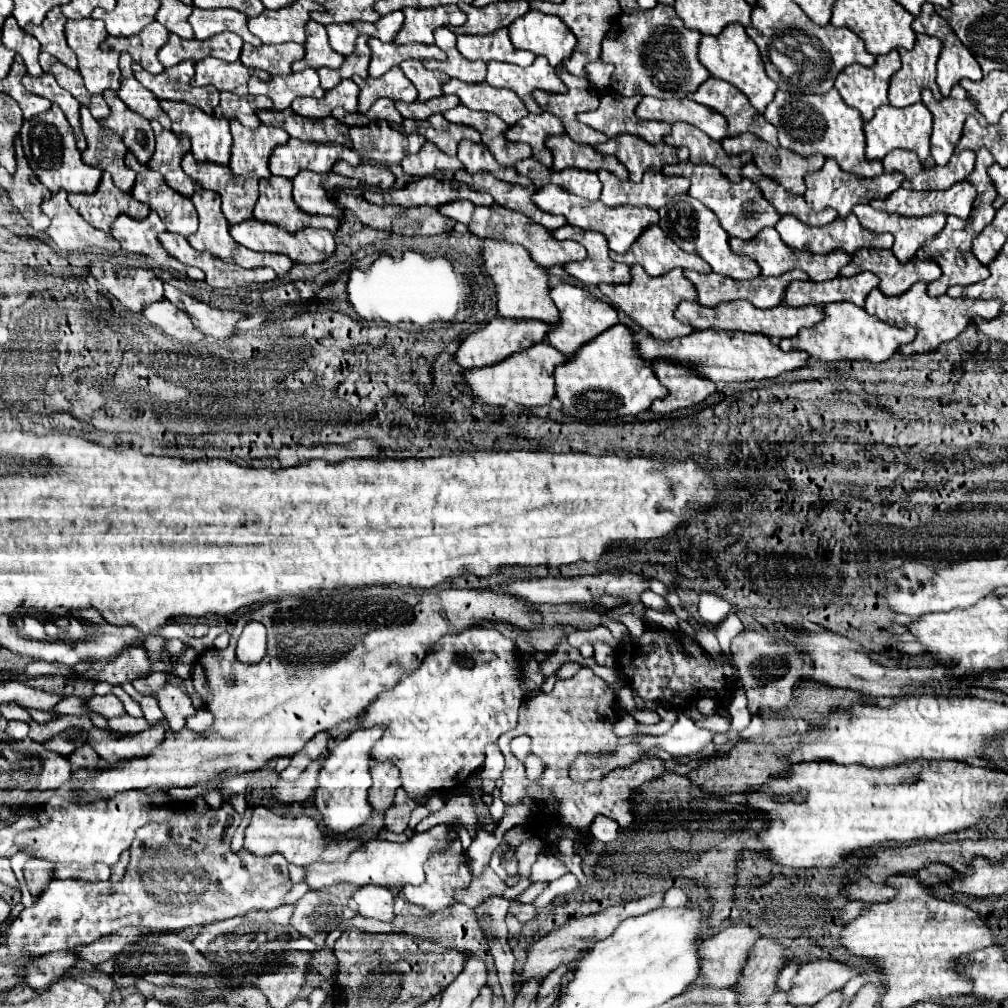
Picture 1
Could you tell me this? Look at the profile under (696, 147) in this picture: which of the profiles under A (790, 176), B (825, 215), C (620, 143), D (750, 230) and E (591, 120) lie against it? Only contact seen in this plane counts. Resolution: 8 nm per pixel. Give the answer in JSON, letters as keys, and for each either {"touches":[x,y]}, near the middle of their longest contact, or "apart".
{"A":{"touches":[736,153]},"B":{"touches":[742,166]},"C":{"touches":[670,145]},"D":{"touches":[718,169]},"E":{"touches":[667,133]}}

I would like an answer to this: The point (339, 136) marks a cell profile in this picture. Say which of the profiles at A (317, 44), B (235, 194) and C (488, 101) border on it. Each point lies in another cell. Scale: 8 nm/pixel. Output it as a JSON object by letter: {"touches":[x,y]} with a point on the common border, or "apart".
{"A":"apart","B":"apart","C":"apart"}

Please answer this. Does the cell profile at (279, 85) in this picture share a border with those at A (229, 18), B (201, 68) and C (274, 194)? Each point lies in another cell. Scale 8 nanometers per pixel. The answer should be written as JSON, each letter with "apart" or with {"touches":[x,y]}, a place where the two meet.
{"A":"apart","B":{"touches":[256,77]},"C":"apart"}

